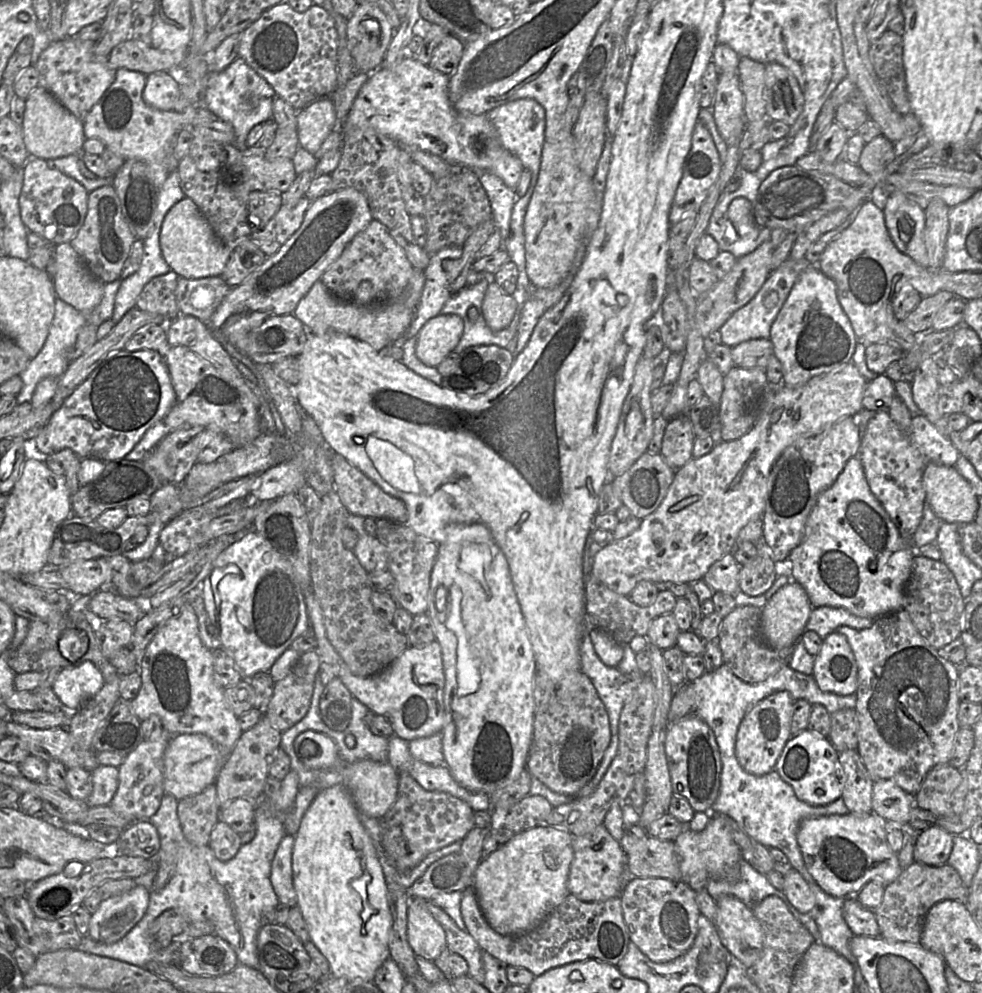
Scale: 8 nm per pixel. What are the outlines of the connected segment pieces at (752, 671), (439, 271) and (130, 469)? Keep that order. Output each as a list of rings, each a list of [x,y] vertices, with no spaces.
[[[737,606],[725,616],[720,624],[716,640],[723,657],[723,664],[740,680],[748,684],[765,681],[787,665],[792,649],[775,650],[768,646],[760,633],[760,619],[762,609],[755,606]]]
[[[463,246],[445,247],[430,256],[430,262],[425,272],[425,283],[415,316],[402,337],[405,339],[417,336],[422,326],[431,318],[441,313],[446,301],[453,294],[447,282],[446,273],[442,268],[445,259],[458,259],[462,255]]]
[[[116,460],[106,462],[103,472],[95,480],[81,485],[78,491],[71,495],[72,515],[82,518],[97,519],[103,512],[113,508],[126,507],[132,501],[147,498],[150,499],[159,488],[163,485],[162,480],[156,472],[143,461]]]

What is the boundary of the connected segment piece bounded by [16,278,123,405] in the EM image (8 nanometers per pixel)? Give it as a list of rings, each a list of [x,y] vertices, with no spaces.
[[[120,278],[104,283],[104,292],[100,304],[90,313],[84,314],[56,296],[53,319],[49,327],[49,333],[40,352],[30,359],[27,367],[19,375],[23,381],[23,387],[17,394],[17,405],[30,402],[37,384],[46,377],[60,378],[70,364],[68,352],[75,349],[77,335],[82,326],[92,324],[98,327],[105,320],[111,319],[114,310],[115,296],[123,280]]]

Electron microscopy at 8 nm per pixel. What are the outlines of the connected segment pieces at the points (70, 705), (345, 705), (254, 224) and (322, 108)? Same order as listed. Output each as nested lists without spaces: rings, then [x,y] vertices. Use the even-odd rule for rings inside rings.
[[[84,661],[78,666],[61,669],[52,689],[64,708],[73,712],[95,696],[104,683],[99,669],[92,662]]]
[[[339,677],[326,685],[319,701],[323,722],[333,731],[343,732],[351,721],[352,694]]]
[[[251,191],[248,197],[247,221],[253,231],[261,230],[283,205],[282,194],[276,191]]]
[[[330,97],[317,99],[298,111],[299,144],[315,155],[330,133],[337,129],[336,111]]]

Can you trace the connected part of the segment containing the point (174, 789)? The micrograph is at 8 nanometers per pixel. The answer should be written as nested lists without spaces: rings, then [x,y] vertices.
[[[201,733],[172,736],[164,753],[164,791],[177,800],[198,794],[214,784],[225,755],[215,742]]]

